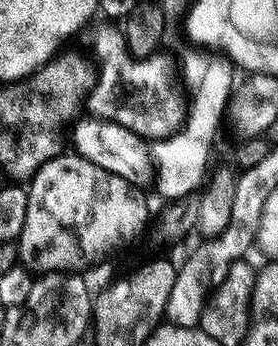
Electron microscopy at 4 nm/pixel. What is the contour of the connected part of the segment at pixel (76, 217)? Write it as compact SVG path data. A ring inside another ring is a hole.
M63 152L57 158L47 160L47 164L43 164L33 175L27 186L29 199L27 200L27 220L23 220L23 232L19 239L19 262L20 265L28 268L30 271L38 272L77 272L84 262L101 262L108 256L112 250L120 248L124 242L129 242L141 229L145 226L145 221L149 218L149 210L145 207L145 202L140 198L138 191L127 180L123 180L119 176L115 176L111 172L107 172L102 166L91 164L86 158L82 158L76 152Z

